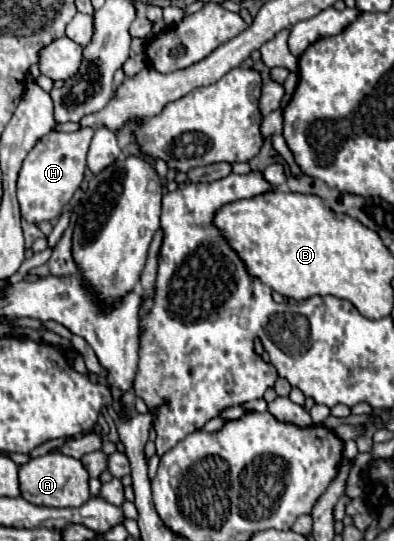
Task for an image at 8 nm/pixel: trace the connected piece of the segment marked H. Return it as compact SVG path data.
M82 128L70 134L54 130L38 140L38 144L28 152L18 176L18 204L26 222L40 224L46 220L56 220L62 214L62 208L70 202L70 198L82 184L86 170L86 152L92 134L92 128Z

